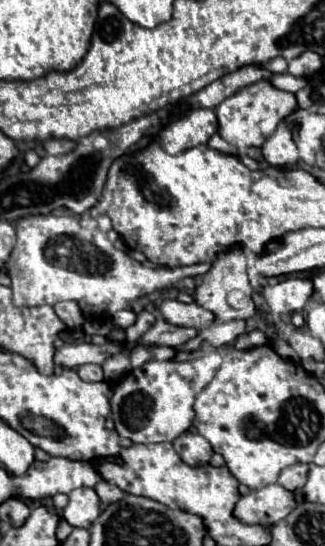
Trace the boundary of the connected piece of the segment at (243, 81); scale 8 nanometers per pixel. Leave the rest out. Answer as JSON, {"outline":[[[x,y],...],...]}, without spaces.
{"outline":[[[249,64],[249,66],[243,66],[243,68],[227,74],[221,82],[229,88],[229,92],[237,92],[237,90],[241,90],[245,86],[251,86],[251,84],[259,82],[259,80],[271,80],[271,76],[273,74],[269,70],[263,70],[263,68],[255,66],[255,64]]]}

